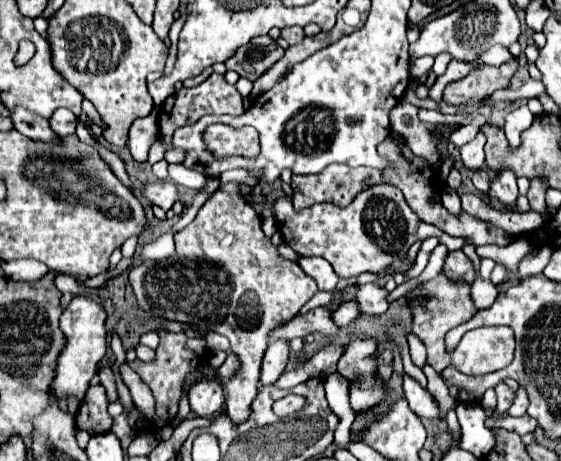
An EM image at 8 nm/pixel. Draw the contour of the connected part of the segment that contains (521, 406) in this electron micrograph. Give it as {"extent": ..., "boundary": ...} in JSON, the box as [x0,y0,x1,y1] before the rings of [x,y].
{"extent":[508,386,528,416],"boundary":[[[520,386],[518,388],[518,392],[516,392],[516,400],[512,402],[512,406],[508,408],[508,414],[512,414],[512,416],[522,416],[522,414],[526,414],[526,410],[528,410],[528,394],[526,394],[526,390]]]}

